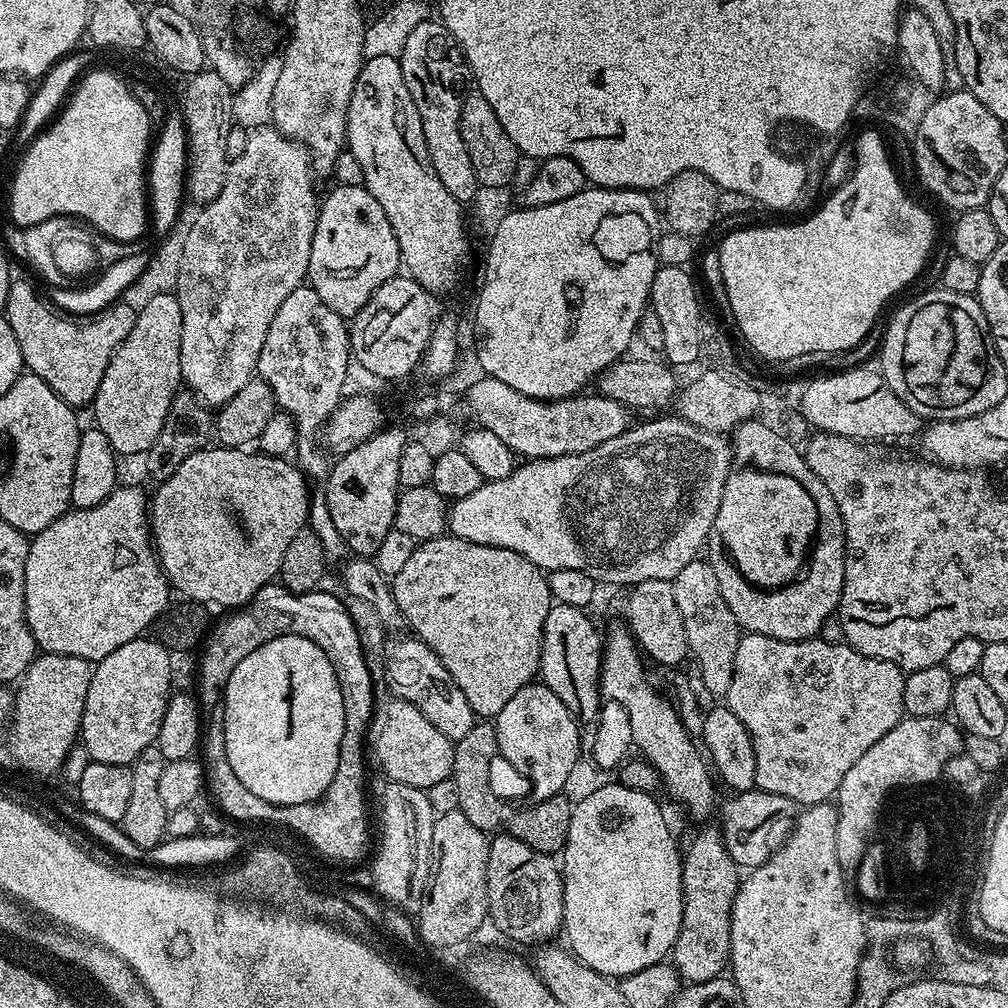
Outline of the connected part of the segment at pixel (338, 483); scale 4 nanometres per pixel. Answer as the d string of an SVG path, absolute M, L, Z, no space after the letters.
M385 426L331 465L326 477L328 489L323 489L322 494L330 506L330 518L338 534L342 534L349 553L375 557L378 546L382 546L382 538L392 532L400 488L398 458L402 458L405 443L402 429Z

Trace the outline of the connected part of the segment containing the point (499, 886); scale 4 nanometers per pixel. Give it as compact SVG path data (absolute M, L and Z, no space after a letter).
M496 834L488 842L488 915L491 923L496 923L496 928L504 936L517 940L520 944L543 945L552 942L557 935L561 935L564 927L564 878L562 868L556 864L547 852L539 852L526 842L507 834Z

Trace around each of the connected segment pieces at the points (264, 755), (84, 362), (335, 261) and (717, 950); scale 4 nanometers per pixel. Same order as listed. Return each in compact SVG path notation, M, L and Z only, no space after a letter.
M279 636L246 654L234 666L234 674L230 674L230 682L224 687L223 712L226 758L230 758L230 770L250 794L281 806L320 799L334 778L334 770L338 770L344 711L334 666L318 645L305 636Z
M16 278L10 286L2 315L10 322L14 338L18 338L25 369L42 378L58 398L80 410L83 404L84 407L91 405L114 350L118 350L126 334L134 330L137 309L124 303L109 304L87 318L69 318L59 311L56 313L46 301L40 300L39 294L26 281Z
M336 186L328 197L323 197L320 204L320 217L316 220L314 238L310 246L310 266L306 277L307 283L316 291L318 298L330 306L339 316L351 318L359 314L362 306L370 302L374 290L382 286L390 278L401 271L398 238L394 238L394 230L390 230L390 222L386 222L386 214L382 206L378 206L378 198L370 194L363 186Z
M716 826L702 829L682 856L682 926L670 953L670 963L681 981L701 984L717 979L729 967L730 918L741 879L741 869L724 845L724 833Z

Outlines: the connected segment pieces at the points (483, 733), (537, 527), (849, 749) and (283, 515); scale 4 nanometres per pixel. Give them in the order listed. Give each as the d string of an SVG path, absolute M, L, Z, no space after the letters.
M477 722L466 734L466 738L455 741L453 750L453 770L451 779L458 790L458 811L466 814L466 818L478 830L489 834L505 823L504 804L498 793L492 789L492 763L498 760L496 746L496 726L492 722Z
M648 419L650 420L646 421L645 424L640 424L637 428L629 426L624 433L618 434L616 438L602 442L601 445L592 450L586 450L584 453L529 459L516 466L508 477L489 480L481 488L474 490L474 494L466 494L466 498L451 501L448 509L448 532L466 542L514 550L514 554L522 554L522 558L530 558L530 562L534 562L534 566L548 572L582 570L601 585L624 584L623 586L631 586L638 582L650 582L651 580L675 580L678 570L683 570L691 560L695 560L701 555L700 547L707 542L708 535L712 532L712 523L715 522L716 515L720 512L720 503L726 500L725 484L729 473L733 471L732 449L729 441L721 433L707 432L684 419Z
M753 632L741 635L738 642L738 654L734 654L734 678L730 678L730 690L726 697L727 707L738 716L752 739L757 766L755 787L761 792L782 794L782 798L790 798L797 806L823 804L831 801L842 786L842 778L846 778L850 766L854 766L854 762L858 762L858 758L862 758L862 754L866 754L866 750L870 750L870 746L874 746L874 742L878 742L882 734L890 734L890 730L894 730L894 726L898 726L898 722L906 715L902 702L906 673L901 668L894 666L894 662L864 656L843 642L831 644L830 641L824 639L779 640L778 638L766 638L762 634Z
M205 446L199 452L190 454L190 458L186 458L186 462L182 462L182 466L178 466L178 470L174 470L174 474L170 474L170 478L159 481L157 488L160 489L157 490L156 497L153 495L150 500L150 531L152 543L156 549L156 556L160 559L160 569L168 575L169 585L175 591L177 588L184 595L181 597L205 606L221 604L224 610L235 610L254 599L260 588L263 588L266 584L273 583L279 577L282 554L286 554L286 546L290 546L290 541L293 540L294 534L301 532L308 522L309 481L299 467L287 459L263 454L251 456L251 451L248 450L237 450L223 446L212 447Z

